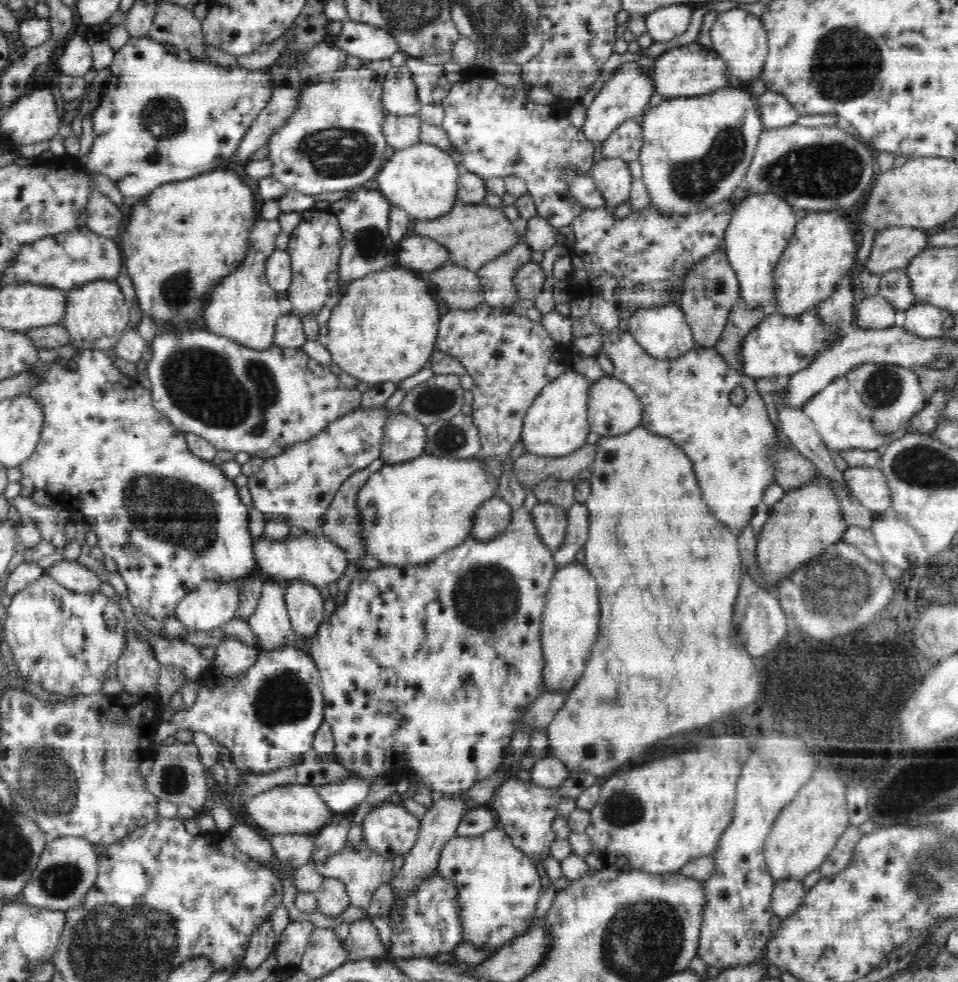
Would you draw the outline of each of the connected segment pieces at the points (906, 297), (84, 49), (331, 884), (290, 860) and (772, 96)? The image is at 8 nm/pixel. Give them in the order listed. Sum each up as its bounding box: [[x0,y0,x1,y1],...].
[[879,268,917,312],[56,31,93,77],[315,878,350,917],[270,834,315,870],[757,91,799,128]]

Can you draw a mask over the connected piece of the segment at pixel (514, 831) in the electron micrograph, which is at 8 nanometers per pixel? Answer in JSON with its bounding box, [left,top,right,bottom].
[492,775,562,864]

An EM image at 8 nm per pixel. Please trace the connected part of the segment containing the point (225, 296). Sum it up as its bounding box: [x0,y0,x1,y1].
[202,218,283,351]

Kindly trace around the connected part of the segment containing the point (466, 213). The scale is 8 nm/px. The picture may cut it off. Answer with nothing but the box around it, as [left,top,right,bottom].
[414,202,518,273]

